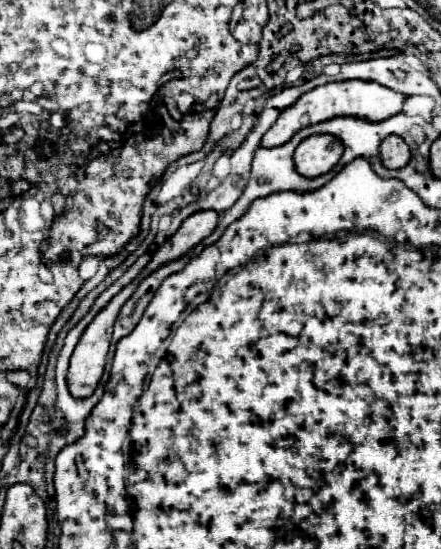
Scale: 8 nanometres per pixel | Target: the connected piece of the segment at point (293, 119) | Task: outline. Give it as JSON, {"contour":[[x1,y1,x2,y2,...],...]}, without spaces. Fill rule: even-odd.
{"contour":[[345,80,345,82,331,82,325,86,319,86,307,94,303,94,293,106,289,106,287,110,281,112,281,116,277,118,277,122,263,134,261,146,263,148,275,148,281,146,285,142,289,142,293,138,293,134,297,134,299,130,311,126,311,124,319,124,331,118,339,118,339,116,351,116,351,118,363,118,367,122,381,122,387,120,395,114,401,112,405,96,385,88,377,82,363,82,363,80]]}

